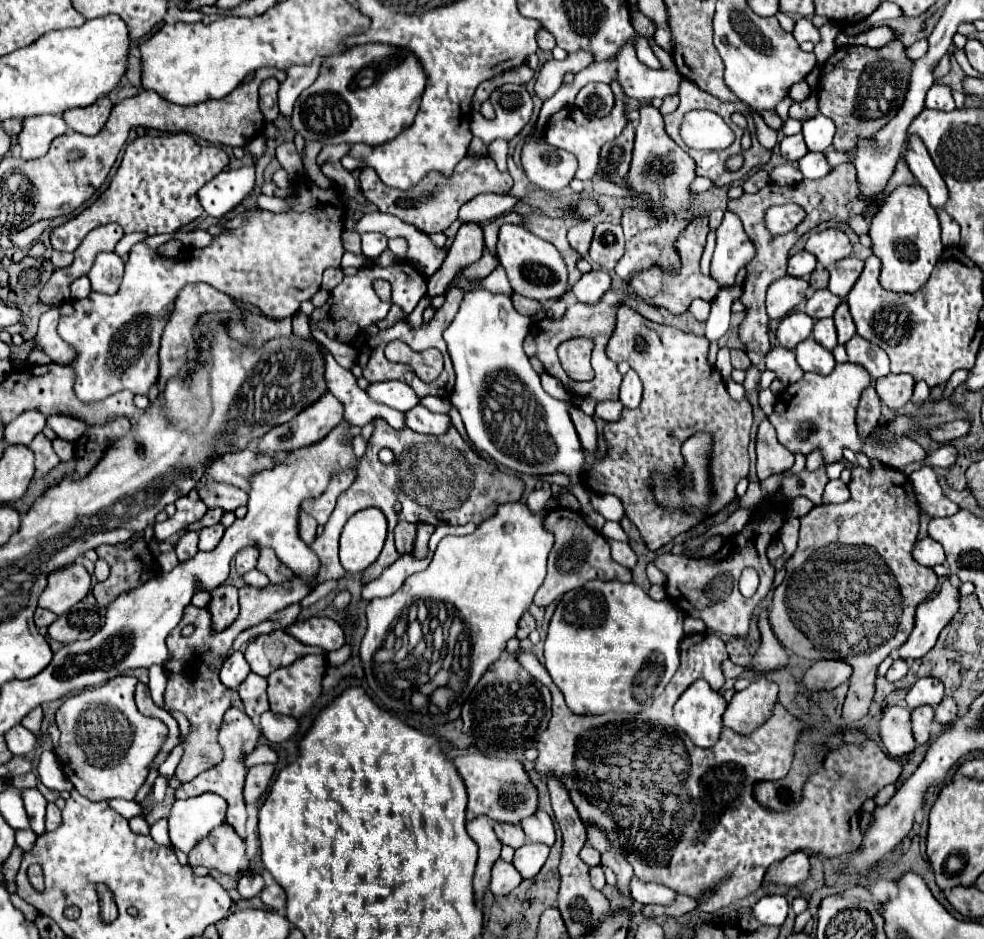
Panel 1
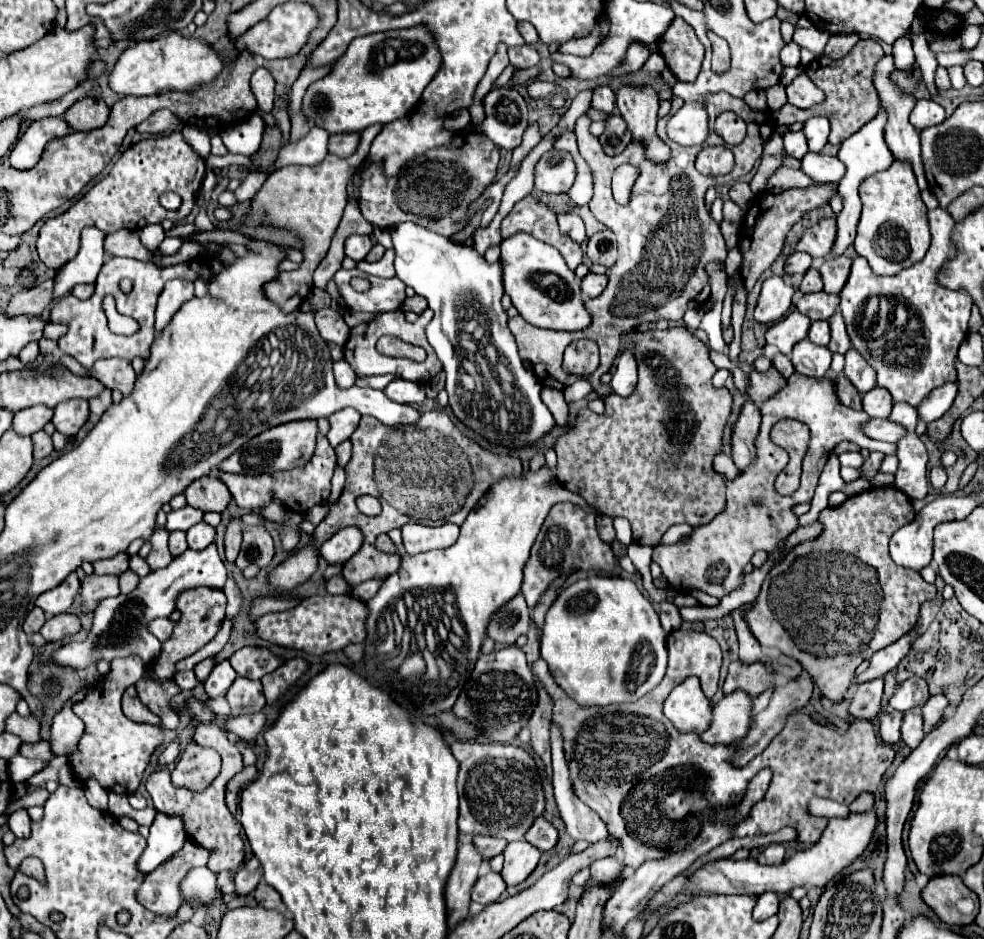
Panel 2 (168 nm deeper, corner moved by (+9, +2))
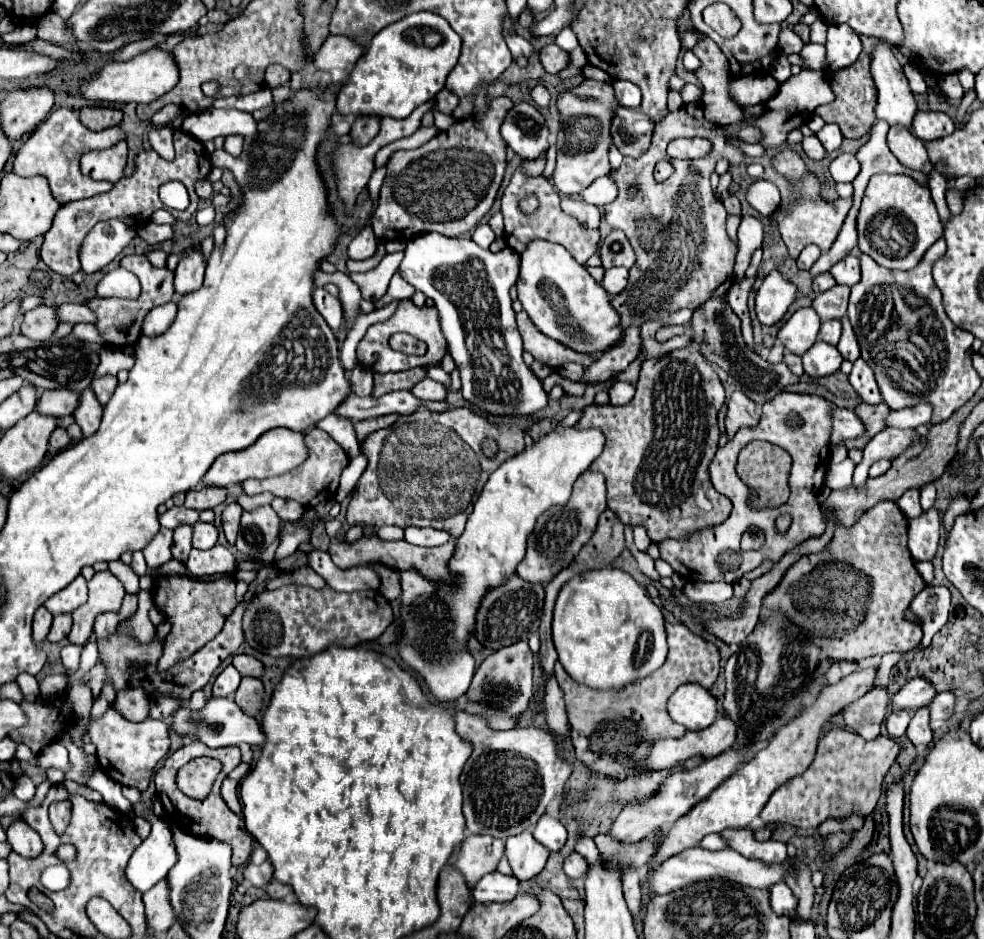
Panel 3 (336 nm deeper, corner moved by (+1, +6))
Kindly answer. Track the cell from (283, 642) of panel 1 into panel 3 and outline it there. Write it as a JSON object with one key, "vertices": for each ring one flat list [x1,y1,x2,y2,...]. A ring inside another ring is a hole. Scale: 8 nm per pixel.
{"vertices":[[236,654,232,658,232,666,240,672,240,676,252,676,252,678,260,678,264,674,264,668,262,668,262,662,258,662,256,658,252,656,246,656,246,654]]}

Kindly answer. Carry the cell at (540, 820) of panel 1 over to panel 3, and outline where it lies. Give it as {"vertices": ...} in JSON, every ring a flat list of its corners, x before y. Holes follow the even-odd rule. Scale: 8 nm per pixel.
{"vertices":[[544,814,534,826,534,838,548,850,560,850,566,842,566,828,550,814]]}

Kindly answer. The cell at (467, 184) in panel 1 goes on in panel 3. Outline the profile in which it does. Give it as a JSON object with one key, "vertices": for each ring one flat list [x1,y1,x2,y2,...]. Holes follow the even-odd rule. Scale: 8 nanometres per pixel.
{"vertices":[[506,96,494,98,486,114,470,114,458,120,448,130,438,132,430,142,416,150,398,150,388,160,388,172,380,190,378,206,370,220,376,238,382,240,412,240,424,232,438,232,444,236,460,236,474,230,480,218,492,208,496,192,504,180,506,170,506,142,500,136,500,126,514,102]]}

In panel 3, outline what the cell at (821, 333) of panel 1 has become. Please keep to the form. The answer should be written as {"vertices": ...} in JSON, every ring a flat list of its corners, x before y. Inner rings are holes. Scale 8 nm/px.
{"vertices":[[826,320,822,322,822,328,820,328,820,340,828,342,828,344,838,344,840,340,840,320]]}

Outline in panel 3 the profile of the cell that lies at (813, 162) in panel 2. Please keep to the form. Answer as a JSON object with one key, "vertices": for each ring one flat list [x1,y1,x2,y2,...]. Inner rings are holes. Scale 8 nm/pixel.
{"vertices":[[840,154,832,164,830,164,830,174,836,182,852,182,854,176,858,176,860,164,854,154]]}

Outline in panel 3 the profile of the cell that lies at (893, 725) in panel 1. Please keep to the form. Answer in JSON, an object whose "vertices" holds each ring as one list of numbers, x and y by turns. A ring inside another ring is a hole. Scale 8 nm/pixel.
{"vertices":[[908,710,892,712,892,714,886,718,886,732,888,732,892,738,900,738,900,736,904,736,904,732,906,732,906,728,908,728,908,722,910,722,910,712,908,712]]}

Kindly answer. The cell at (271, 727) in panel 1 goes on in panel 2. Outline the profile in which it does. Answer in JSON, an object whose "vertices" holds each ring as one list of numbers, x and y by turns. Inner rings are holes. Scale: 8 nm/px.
{"vertices":[[258,712,258,714,246,714,246,716,230,716,224,728,246,742,252,742,256,734,264,730,264,724,266,724,266,714]]}

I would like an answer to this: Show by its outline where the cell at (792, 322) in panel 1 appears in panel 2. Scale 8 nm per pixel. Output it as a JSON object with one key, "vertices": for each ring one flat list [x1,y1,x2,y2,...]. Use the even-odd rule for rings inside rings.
{"vertices":[[794,310,788,316,784,316,782,320,778,320,774,326,768,328,766,342,774,344,782,354,788,356,792,352,792,346,796,342,800,342,802,338,806,338,810,324,812,324,812,320,808,320,808,316]]}

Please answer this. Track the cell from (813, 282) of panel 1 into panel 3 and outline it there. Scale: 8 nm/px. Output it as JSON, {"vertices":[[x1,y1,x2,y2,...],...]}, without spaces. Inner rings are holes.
{"vertices":[[830,272,820,274,820,276,816,276,816,278,814,278,814,292,816,292,816,294,822,294,822,292,830,290,832,286,836,286,836,280,832,278,832,274,830,274]]}

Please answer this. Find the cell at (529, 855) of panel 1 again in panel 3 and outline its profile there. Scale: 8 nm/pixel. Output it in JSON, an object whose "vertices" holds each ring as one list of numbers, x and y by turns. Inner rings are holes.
{"vertices":[[530,830,506,840,506,858,518,880,530,880,542,872,548,850,532,836]]}

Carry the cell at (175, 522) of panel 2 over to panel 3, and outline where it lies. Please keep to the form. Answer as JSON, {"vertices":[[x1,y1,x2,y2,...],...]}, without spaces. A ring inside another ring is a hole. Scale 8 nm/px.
{"vertices":[[172,506,170,510,166,510,162,516,158,516,160,526,174,530,178,524,188,524,194,526,198,522,198,512,190,510,186,506]]}

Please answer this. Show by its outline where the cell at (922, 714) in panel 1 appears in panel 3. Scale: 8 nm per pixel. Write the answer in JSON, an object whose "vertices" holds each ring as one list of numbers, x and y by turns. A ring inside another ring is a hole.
{"vertices":[[920,708,912,714,906,736,914,746,920,746,920,744,928,746,932,742,932,730,928,726,928,708]]}

